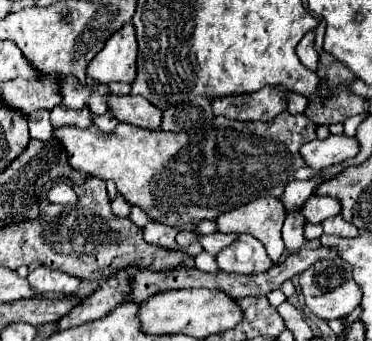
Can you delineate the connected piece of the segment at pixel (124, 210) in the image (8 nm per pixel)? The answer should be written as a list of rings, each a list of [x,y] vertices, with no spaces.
[[[117,193],[117,197],[113,199],[111,207],[113,207],[113,213],[115,213],[117,217],[127,217],[127,215],[131,213],[131,207],[133,207],[133,205],[131,205],[121,193]]]

